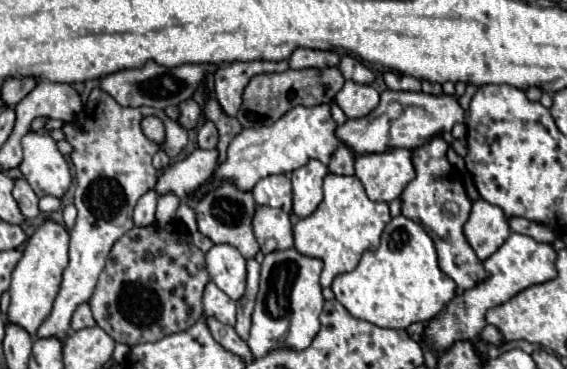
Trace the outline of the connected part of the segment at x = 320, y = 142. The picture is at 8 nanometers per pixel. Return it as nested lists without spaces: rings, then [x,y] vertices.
[[[320,104],[320,106],[312,106],[312,108],[306,108],[306,106],[296,106],[296,108],[292,108],[290,112],[286,112],[280,120],[276,120],[274,124],[270,124],[270,126],[262,126],[262,128],[246,128],[246,130],[242,130],[236,138],[232,138],[232,142],[230,142],[230,146],[228,146],[228,158],[226,158],[226,162],[224,162],[224,164],[220,164],[220,166],[216,168],[216,182],[214,182],[214,186],[216,186],[218,182],[222,182],[222,180],[232,180],[232,182],[234,182],[240,190],[252,190],[252,188],[256,186],[256,182],[258,182],[258,180],[262,180],[262,178],[266,178],[268,174],[292,172],[292,170],[296,170],[298,166],[304,166],[310,158],[318,158],[324,166],[328,166],[330,156],[334,154],[334,150],[338,148],[338,144],[340,144],[340,140],[336,138],[336,122],[334,122],[334,118],[332,118],[332,114],[330,114],[330,104]]]

